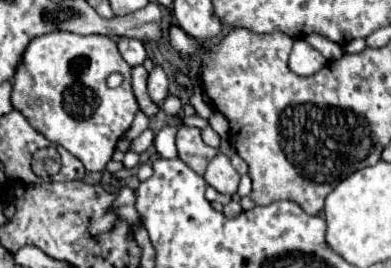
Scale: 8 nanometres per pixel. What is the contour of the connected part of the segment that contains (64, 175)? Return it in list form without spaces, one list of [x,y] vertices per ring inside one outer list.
[[[55,145],[59,155],[61,155],[61,169],[59,173],[53,177],[53,181],[73,181],[73,179],[83,179],[85,169],[81,165],[81,161],[77,161],[67,149],[61,149],[61,145]]]

